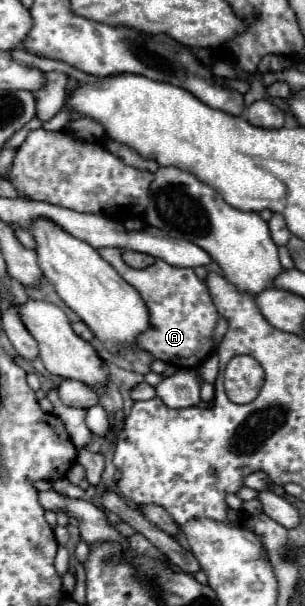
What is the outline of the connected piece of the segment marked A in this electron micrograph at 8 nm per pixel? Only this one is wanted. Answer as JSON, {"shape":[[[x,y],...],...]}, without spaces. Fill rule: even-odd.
{"shape":[[[104,247],[98,253],[122,275],[124,281],[136,287],[146,301],[152,329],[140,335],[138,347],[152,353],[156,359],[172,363],[176,369],[200,367],[212,353],[212,331],[218,321],[218,311],[210,299],[206,283],[198,279],[192,269],[174,267],[162,259],[146,269],[132,269],[122,261],[120,249]]]}

